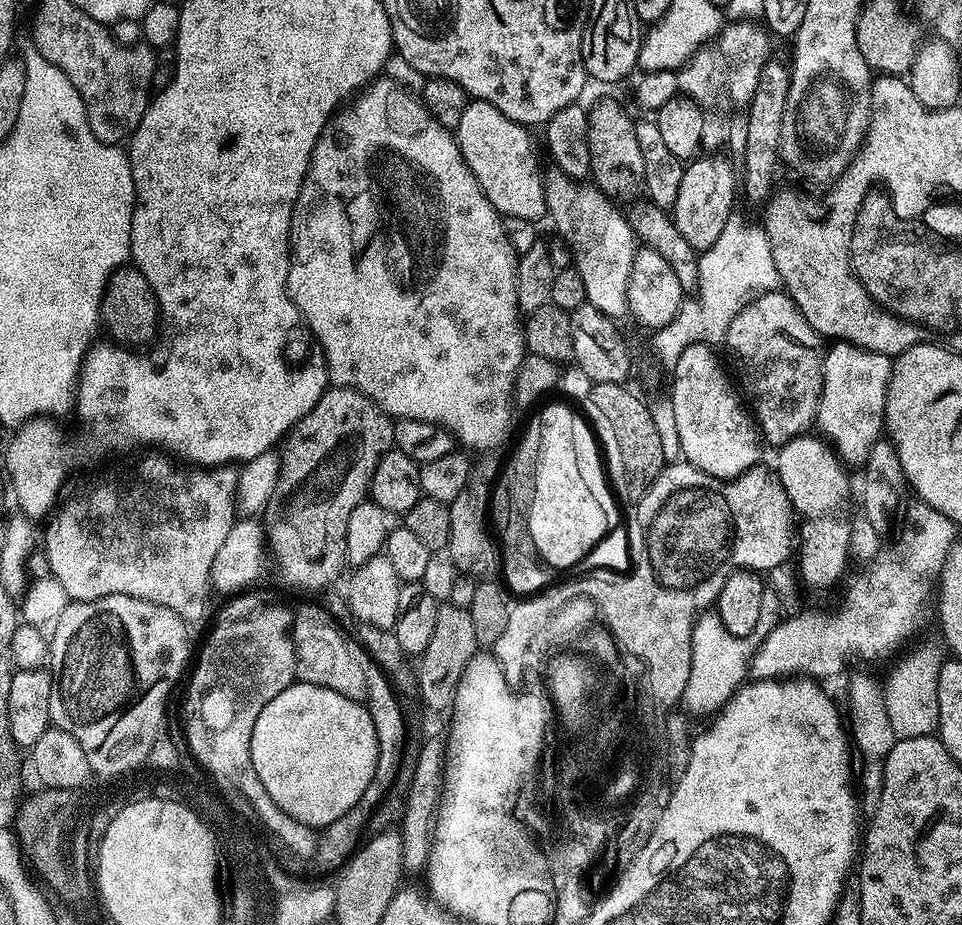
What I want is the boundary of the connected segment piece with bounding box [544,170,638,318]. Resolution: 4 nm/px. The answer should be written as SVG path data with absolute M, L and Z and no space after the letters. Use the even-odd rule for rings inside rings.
M559 170L549 171L544 178L547 215L556 223L559 239L572 252L572 264L586 286L587 303L593 304L602 314L618 318L627 317L628 283L632 260L638 247L629 217L619 212L617 205L603 196L591 182L579 182Z

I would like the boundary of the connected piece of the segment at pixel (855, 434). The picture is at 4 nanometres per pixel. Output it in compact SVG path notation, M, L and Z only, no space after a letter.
M833 344L836 345L833 348L831 345L824 354L824 385L814 424L817 429L821 428L823 439L832 445L845 465L860 466L870 454L870 446L881 439L886 428L884 407L892 360L857 344Z

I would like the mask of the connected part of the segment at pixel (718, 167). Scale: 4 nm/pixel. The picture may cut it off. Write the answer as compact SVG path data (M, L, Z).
M700 154L685 167L682 174L682 186L678 186L678 198L670 210L676 229L690 242L690 246L703 250L714 246L722 226L734 214L732 203L738 200L738 172L724 156L704 156Z

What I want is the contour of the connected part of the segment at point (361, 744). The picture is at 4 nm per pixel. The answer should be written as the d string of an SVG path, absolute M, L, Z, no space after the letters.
M293 682L286 690L282 690L282 694L278 694L278 698L270 698L270 702L262 706L262 714L258 714L258 722L254 722L254 734L250 738L250 758L254 758L254 770L258 770L258 778L262 778L262 786L266 786L266 794L274 798L274 802L283 812L290 814L290 818L298 822L323 830L328 827L328 824L342 818L365 793L366 786L374 776L375 762L378 760L378 738L375 737L374 722L371 721L369 709L361 701L351 700L322 686Z

